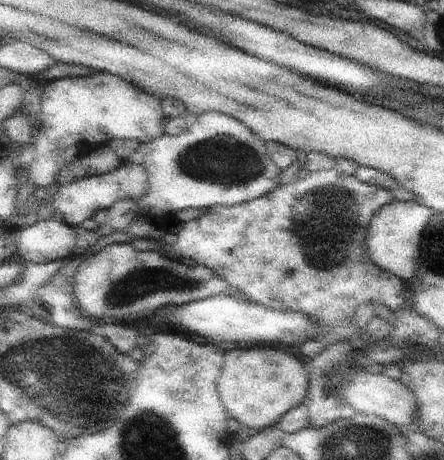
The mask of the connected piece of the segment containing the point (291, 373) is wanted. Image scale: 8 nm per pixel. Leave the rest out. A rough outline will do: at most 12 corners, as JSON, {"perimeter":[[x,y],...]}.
{"perimeter":[[273,345],[225,350],[229,417],[262,431],[305,402],[306,368]]}

